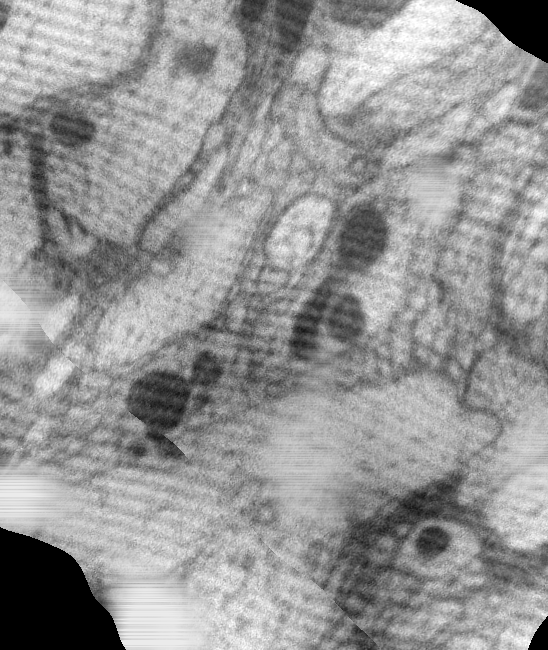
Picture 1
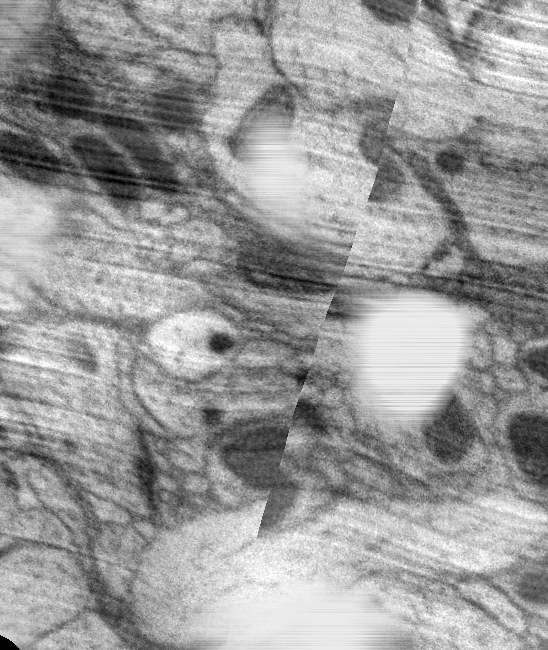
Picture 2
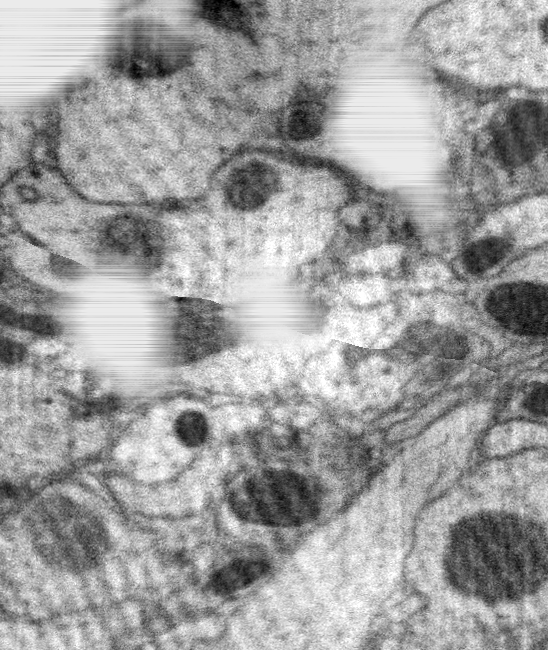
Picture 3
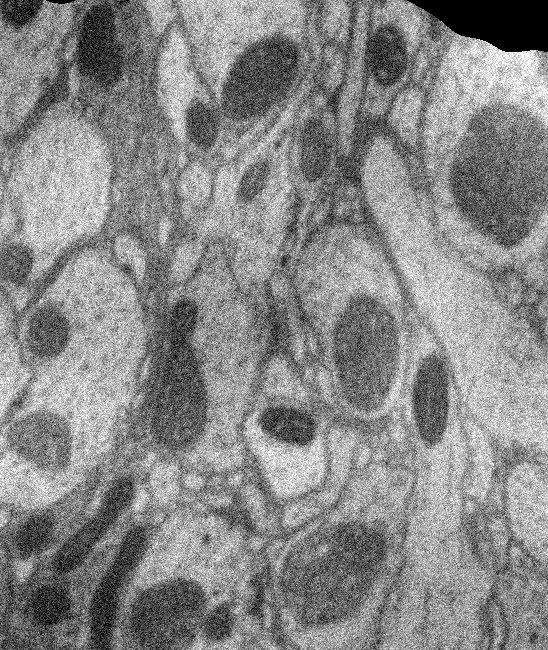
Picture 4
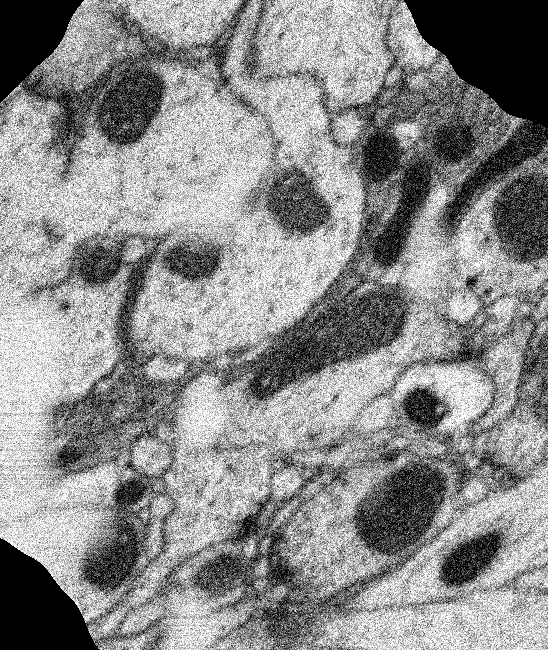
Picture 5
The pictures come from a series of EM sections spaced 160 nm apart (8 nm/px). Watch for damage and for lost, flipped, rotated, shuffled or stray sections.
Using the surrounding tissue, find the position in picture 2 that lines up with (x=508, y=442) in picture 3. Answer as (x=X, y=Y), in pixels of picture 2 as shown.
(x=472, y=590)

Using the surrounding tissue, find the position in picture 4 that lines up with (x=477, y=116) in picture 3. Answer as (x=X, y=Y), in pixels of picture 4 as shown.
(x=77, y=98)

